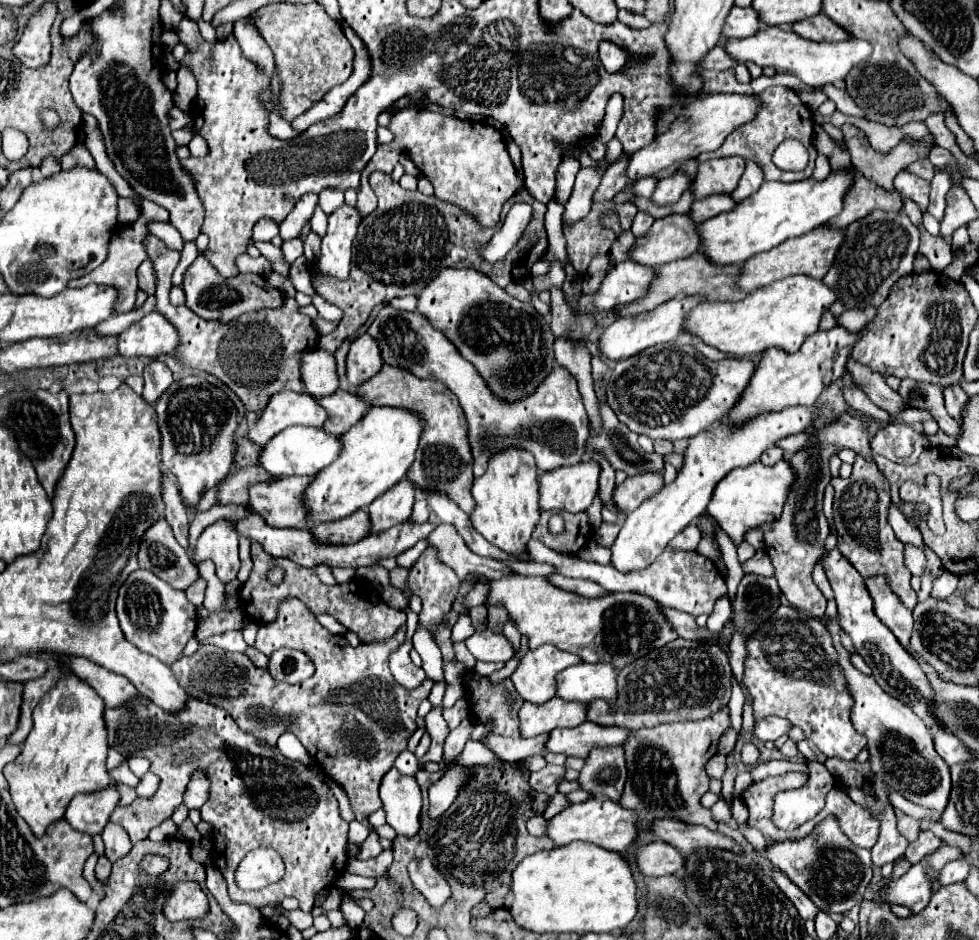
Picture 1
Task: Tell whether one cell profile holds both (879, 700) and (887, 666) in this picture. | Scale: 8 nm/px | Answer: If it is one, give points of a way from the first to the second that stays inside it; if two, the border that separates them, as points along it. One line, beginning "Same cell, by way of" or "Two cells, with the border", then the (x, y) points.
Two cells, with the border (872, 677), (884, 692), (912, 707), (913, 711), (933, 730)

